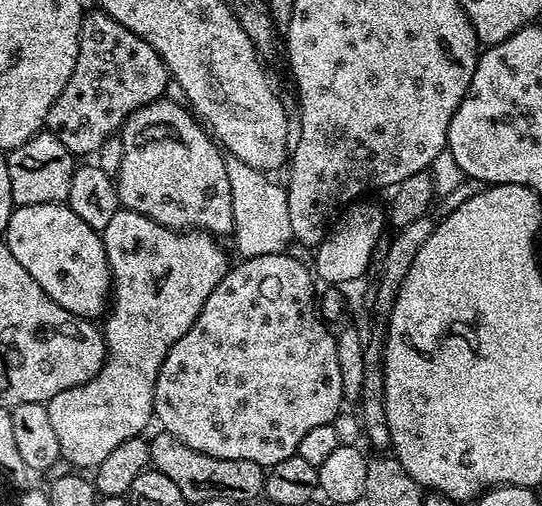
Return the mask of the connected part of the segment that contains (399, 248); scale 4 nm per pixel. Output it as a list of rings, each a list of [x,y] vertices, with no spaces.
[[[425,217],[418,221],[410,221],[410,225],[399,228],[392,235],[392,244],[387,250],[385,268],[382,272],[381,285],[378,290],[377,300],[371,310],[376,315],[376,324],[372,327],[372,335],[376,339],[368,339],[364,348],[364,376],[358,406],[360,406],[360,419],[364,422],[364,435],[373,447],[373,452],[384,453],[391,448],[390,425],[386,421],[386,405],[384,404],[384,338],[388,326],[388,318],[396,300],[398,289],[404,278],[410,273],[410,265],[414,265],[414,257],[418,257],[418,249],[430,241],[430,233],[434,233],[436,223],[431,218]]]

